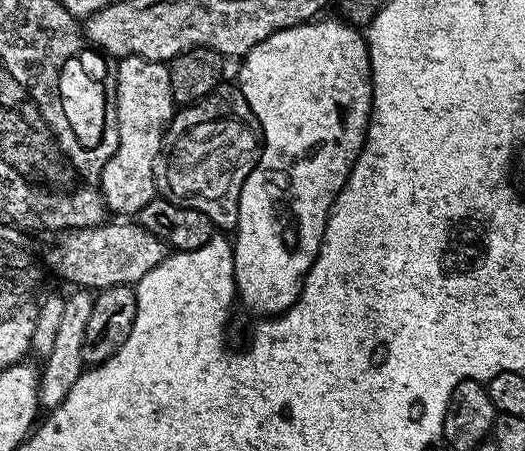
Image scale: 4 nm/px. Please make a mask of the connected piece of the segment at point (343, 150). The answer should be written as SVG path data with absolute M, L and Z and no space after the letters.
M328 17L274 32L239 63L238 85L258 120L262 145L256 166L242 184L232 275L239 305L260 314L256 316L279 316L300 299L300 287L324 239L328 214L340 189L348 183L348 173L364 147L368 119L372 117L372 69L365 35L339 17Z

